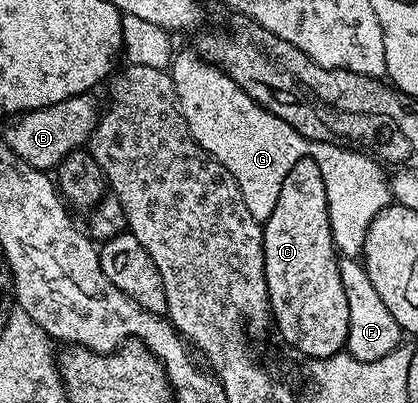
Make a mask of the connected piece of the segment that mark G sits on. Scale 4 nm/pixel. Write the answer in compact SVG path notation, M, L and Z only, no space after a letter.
M183 52L180 56L178 53L169 69L179 112L189 126L192 139L204 148L211 159L233 174L241 190L241 198L245 198L245 206L249 206L249 214L261 222L267 221L269 214L273 214L273 206L277 206L277 198L289 170L293 170L301 157L312 156L325 182L329 226L336 249L344 257L358 257L363 250L369 222L382 208L392 203L389 182L385 176L383 178L383 172L378 168L380 165L370 155L354 147L305 139L293 130L293 126L289 126L289 122L253 102L253 98L249 98L249 94L245 94L233 78L191 52Z

